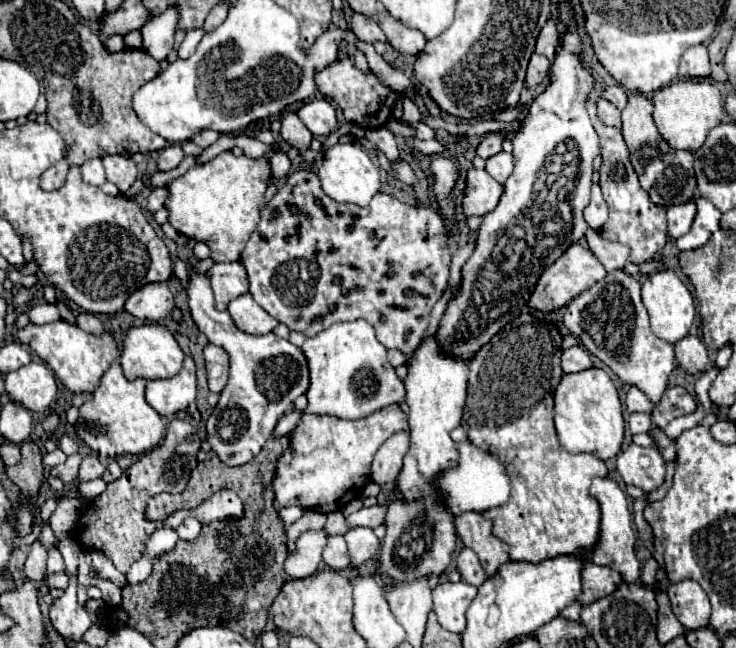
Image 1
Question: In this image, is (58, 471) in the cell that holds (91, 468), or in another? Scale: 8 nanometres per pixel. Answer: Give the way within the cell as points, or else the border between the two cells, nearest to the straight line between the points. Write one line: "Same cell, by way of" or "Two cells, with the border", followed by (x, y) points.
Two cells, with the border (78, 482), (80, 463), (82, 463), (84, 457)

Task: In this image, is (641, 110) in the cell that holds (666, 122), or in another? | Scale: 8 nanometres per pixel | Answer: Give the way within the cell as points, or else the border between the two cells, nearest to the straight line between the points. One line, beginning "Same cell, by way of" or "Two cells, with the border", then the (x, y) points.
Two cells, with the border (651, 96), (654, 104), (653, 120), (663, 140), (675, 150), (688, 150), (694, 153)

